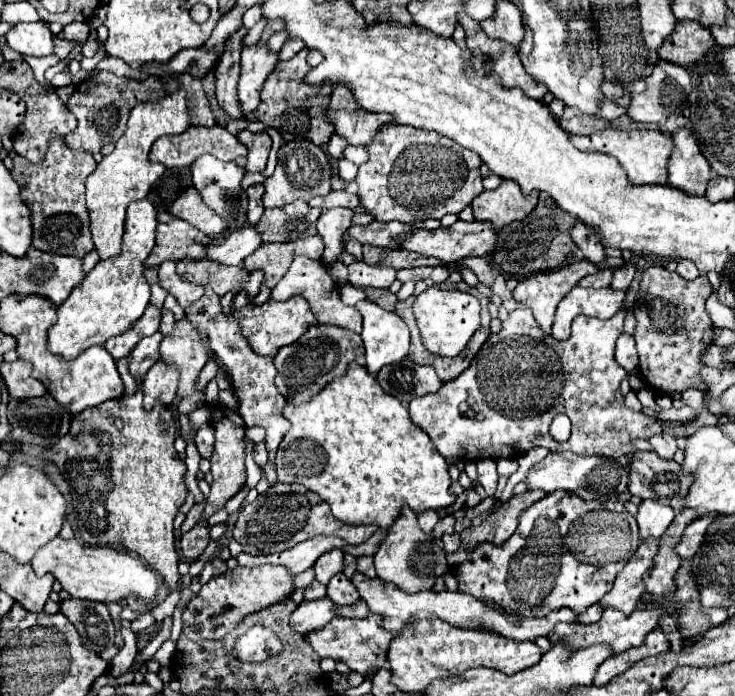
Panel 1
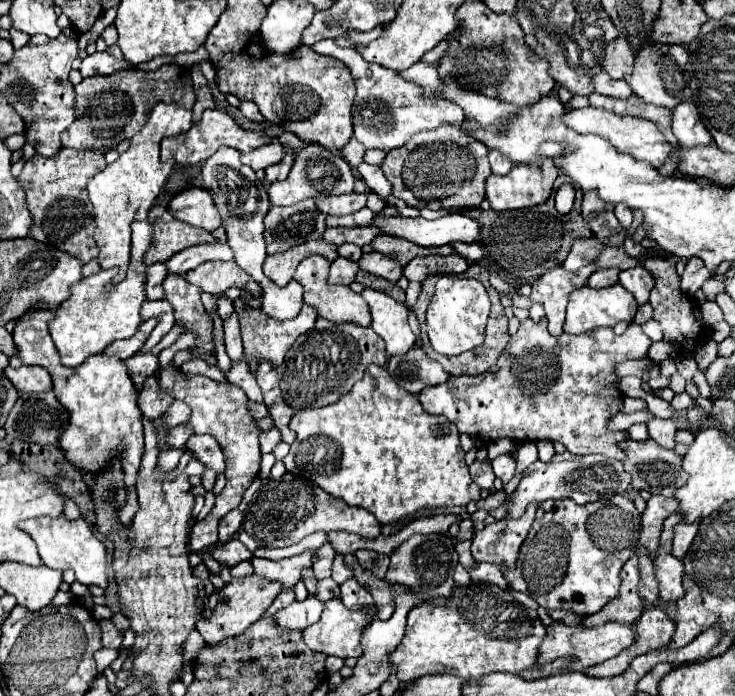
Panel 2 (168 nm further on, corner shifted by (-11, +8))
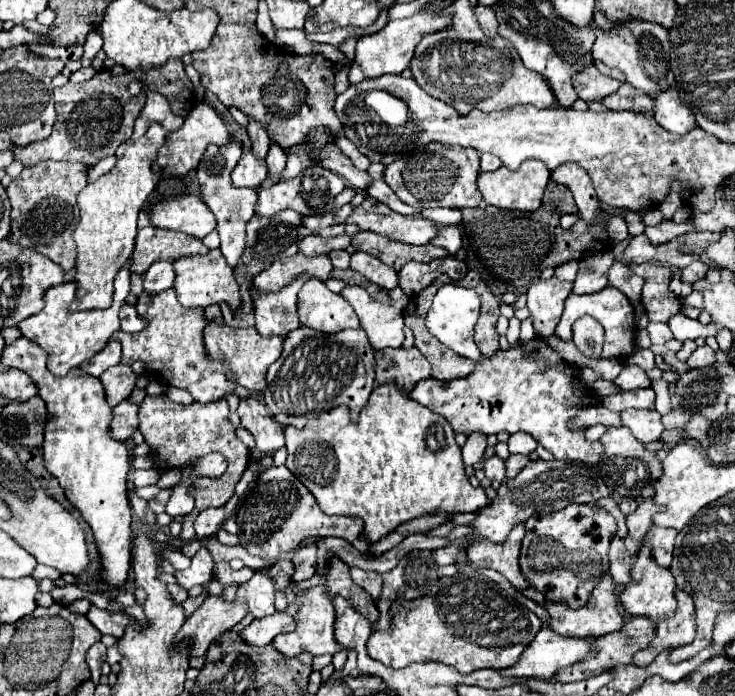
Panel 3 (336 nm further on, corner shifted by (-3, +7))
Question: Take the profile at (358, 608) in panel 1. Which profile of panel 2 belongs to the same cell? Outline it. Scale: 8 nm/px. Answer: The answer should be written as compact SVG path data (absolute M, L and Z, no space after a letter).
M332 578L319 580L317 583L317 591L314 594L320 601L326 603L334 597L340 598L340 587Z

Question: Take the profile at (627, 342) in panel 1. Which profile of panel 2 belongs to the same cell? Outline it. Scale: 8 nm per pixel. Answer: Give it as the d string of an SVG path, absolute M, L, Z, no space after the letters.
M646 321L644 325L642 325L642 329L644 329L644 333L652 339L652 341L662 341L662 329L660 329L660 325L656 323L656 321Z

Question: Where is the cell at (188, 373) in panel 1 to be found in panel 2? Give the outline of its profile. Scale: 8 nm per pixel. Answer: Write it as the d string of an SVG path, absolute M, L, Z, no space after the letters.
M172 361L164 369L160 369L158 377L160 377L160 385L164 385L164 389L172 389L176 393L176 399L184 399L190 405L190 409L192 409L192 417L188 419L190 429L194 433L208 433L208 435L216 437L216 441L220 443L222 453L226 457L226 487L216 497L216 505L212 507L208 517L194 523L194 527L190 529L190 549L198 553L198 551L210 549L218 543L218 521L226 513L230 513L232 509L238 507L238 503L242 501L242 493L258 477L260 455L262 455L258 435L262 431L258 429L252 413L246 407L248 397L238 387L234 387L230 383L216 383L216 381L208 379L206 375L184 373Z

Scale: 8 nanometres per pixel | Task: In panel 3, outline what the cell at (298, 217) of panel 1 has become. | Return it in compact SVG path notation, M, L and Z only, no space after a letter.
M282 210L280 214L272 216L272 218L262 218L262 216L252 216L248 222L248 230L246 230L246 242L248 246L244 248L244 270L234 270L234 276L240 284L240 292L242 292L242 306L238 308L238 312L244 314L254 314L254 302L250 296L250 286L256 274L260 274L262 270L266 270L270 264L274 264L276 260L294 256L298 252L298 242L308 236L314 234L312 230L302 226L302 216L296 214L294 210Z

